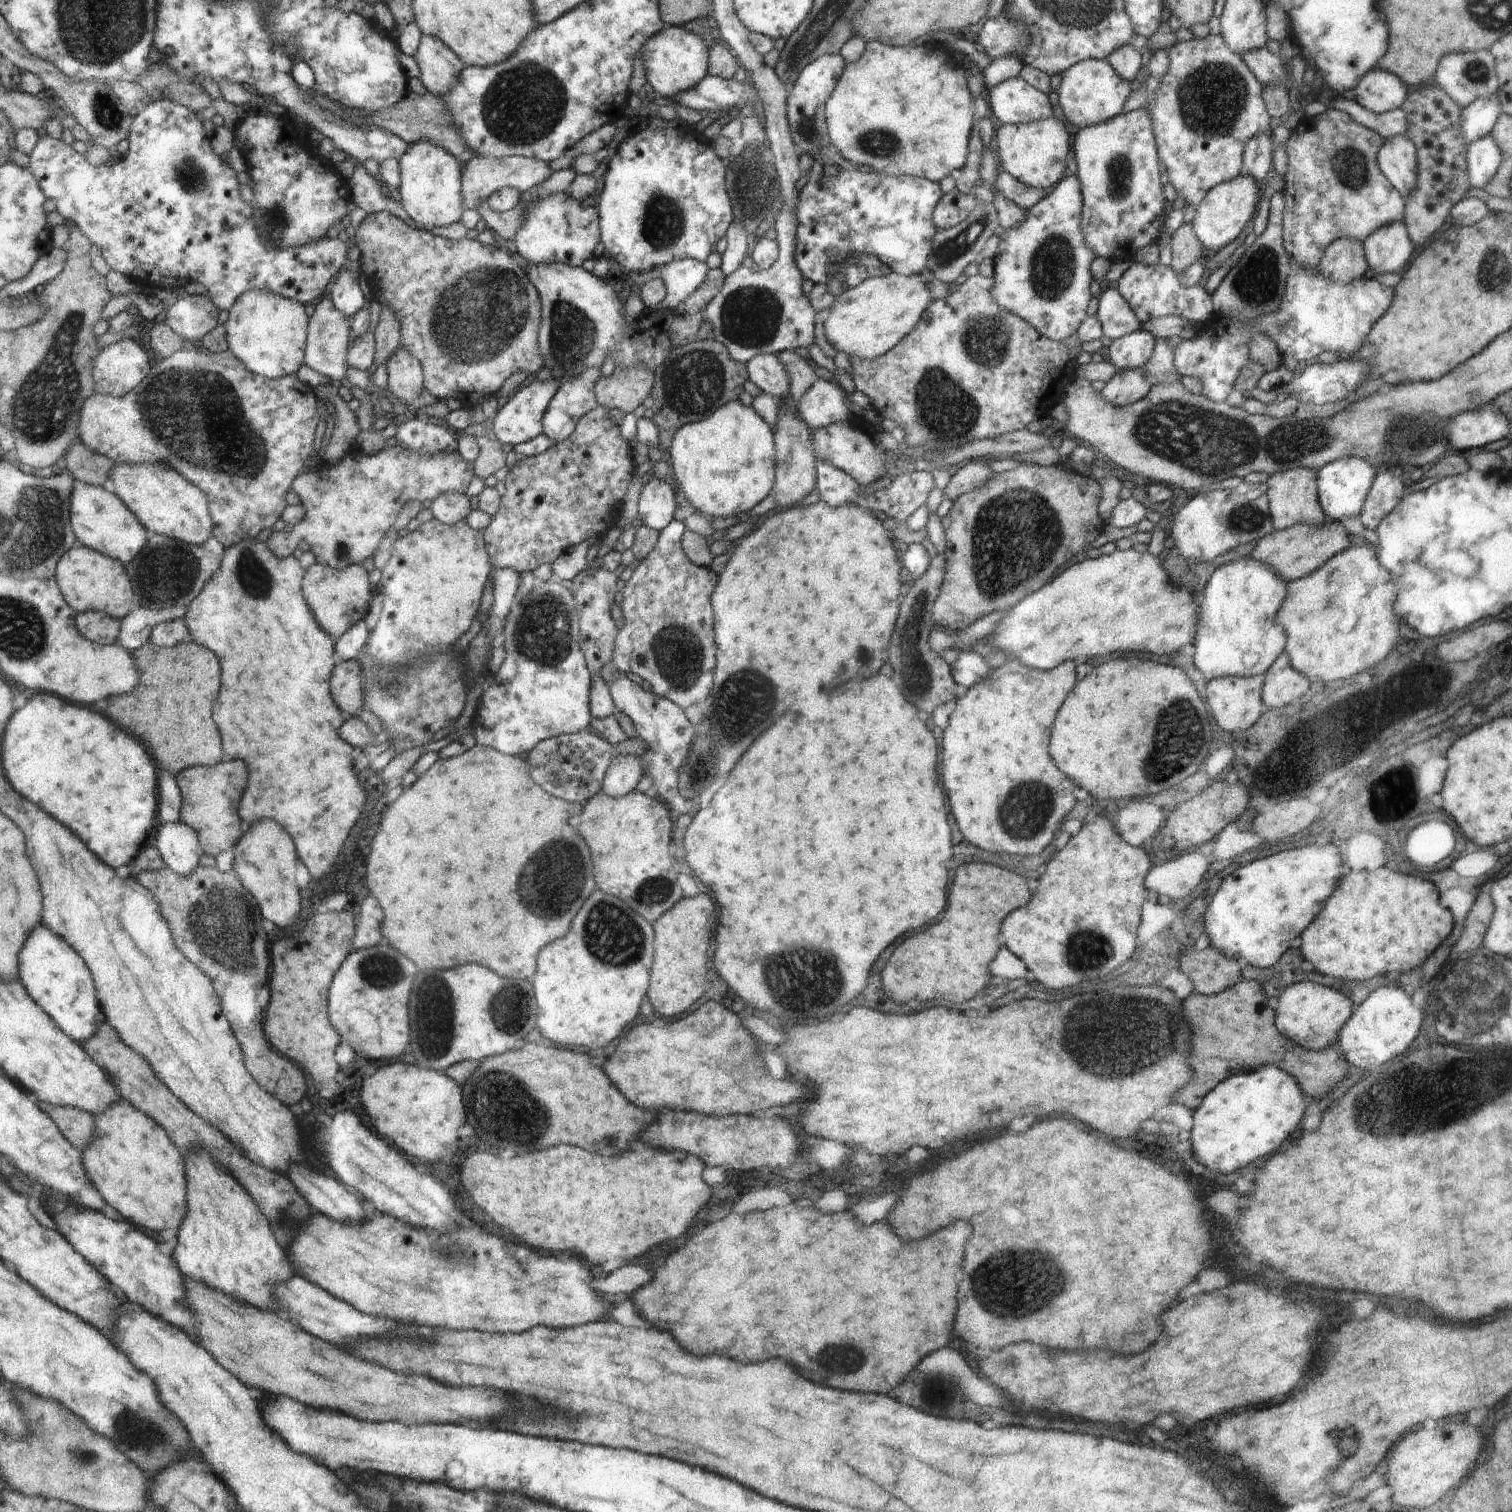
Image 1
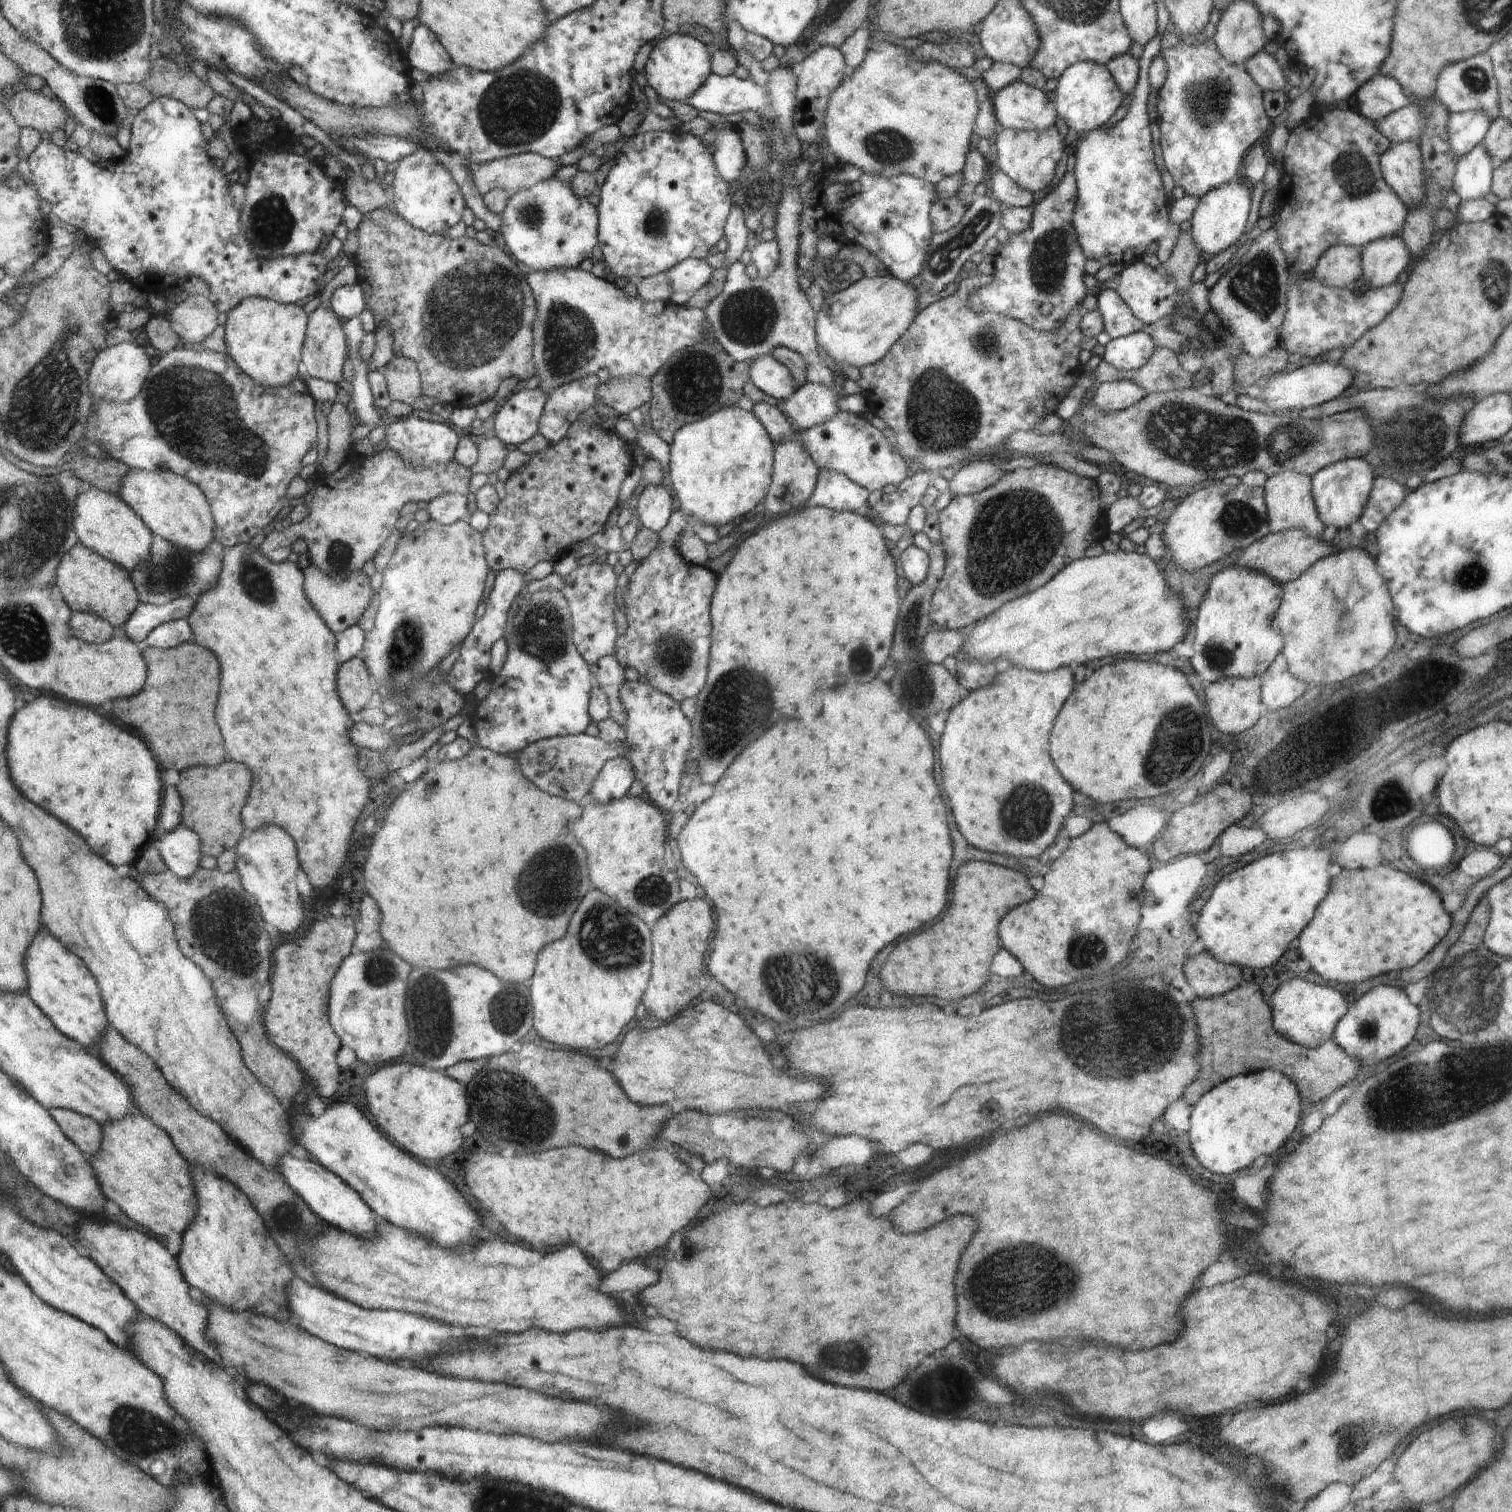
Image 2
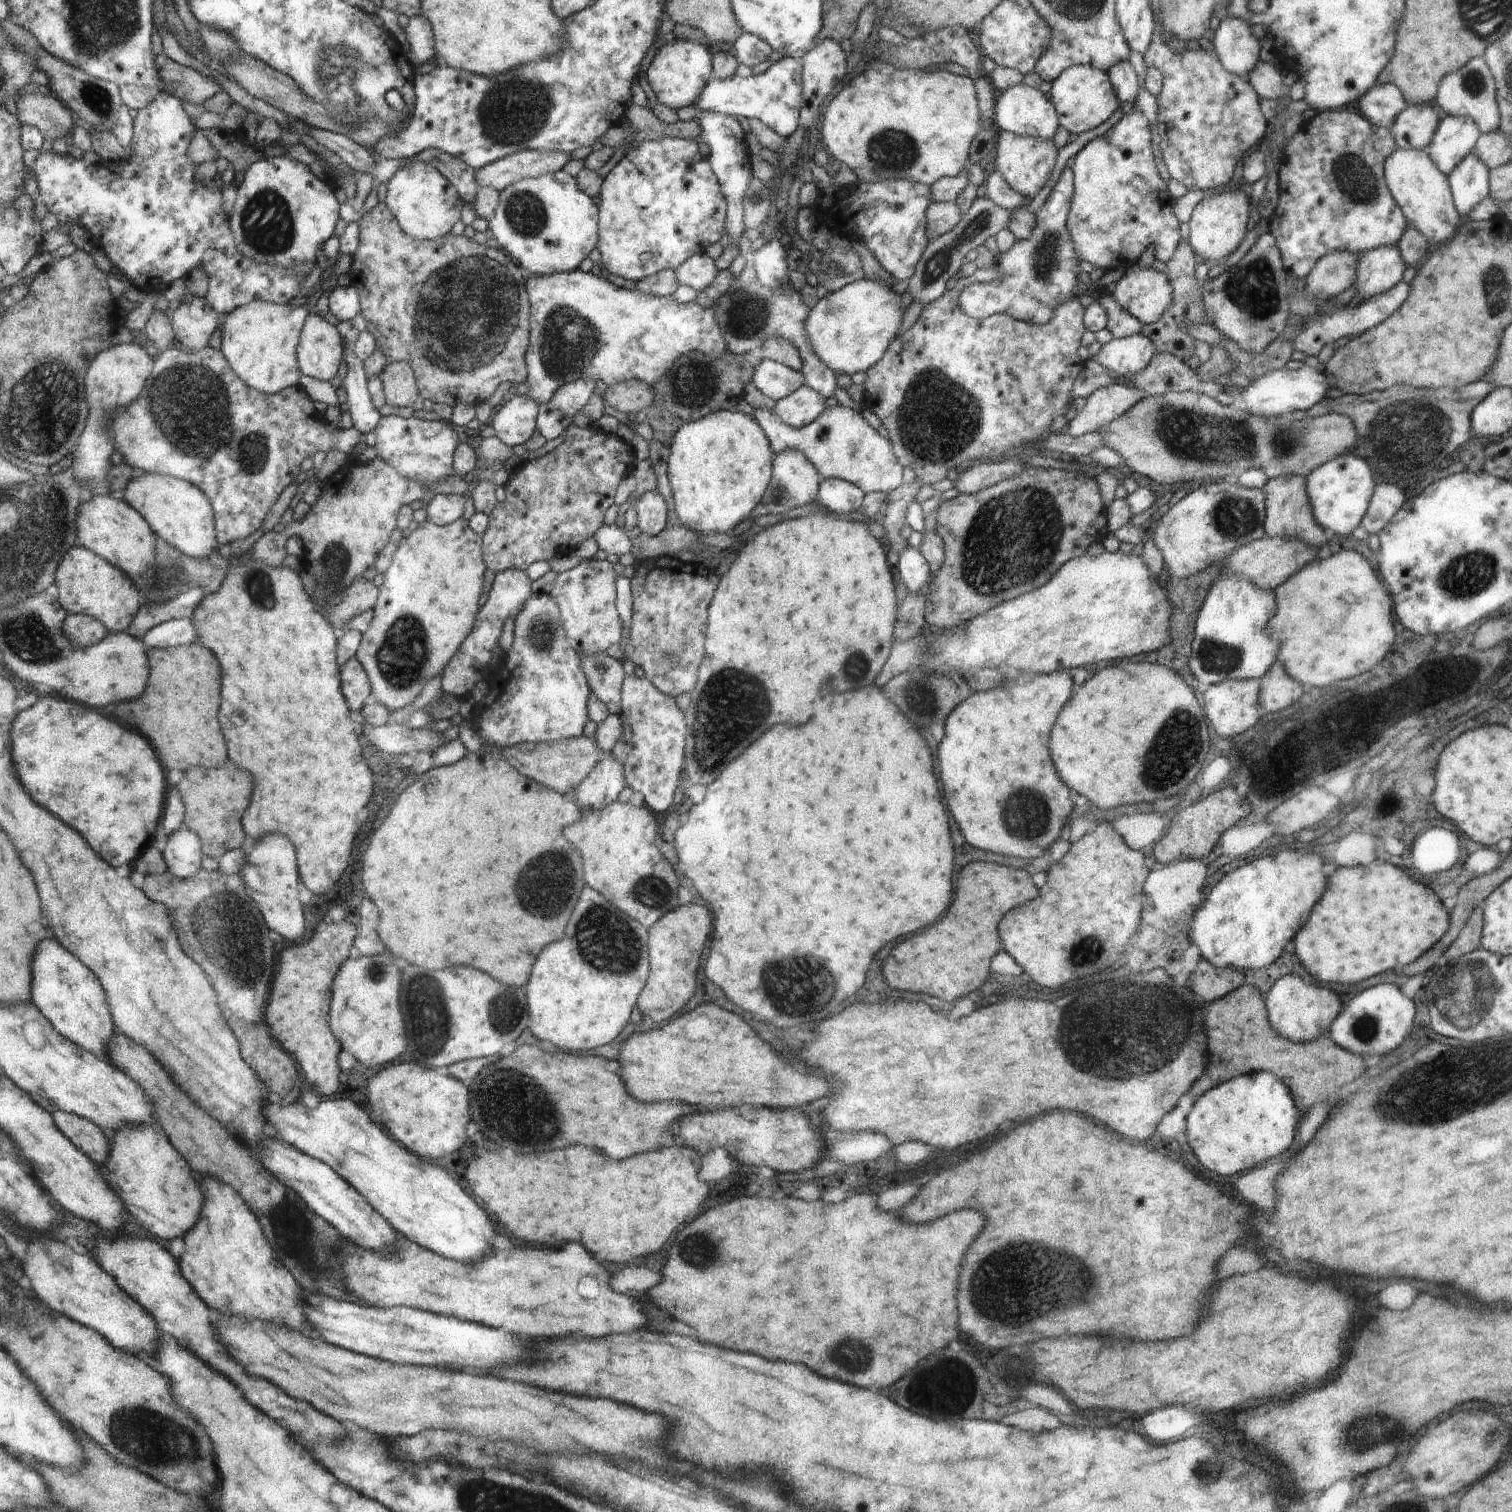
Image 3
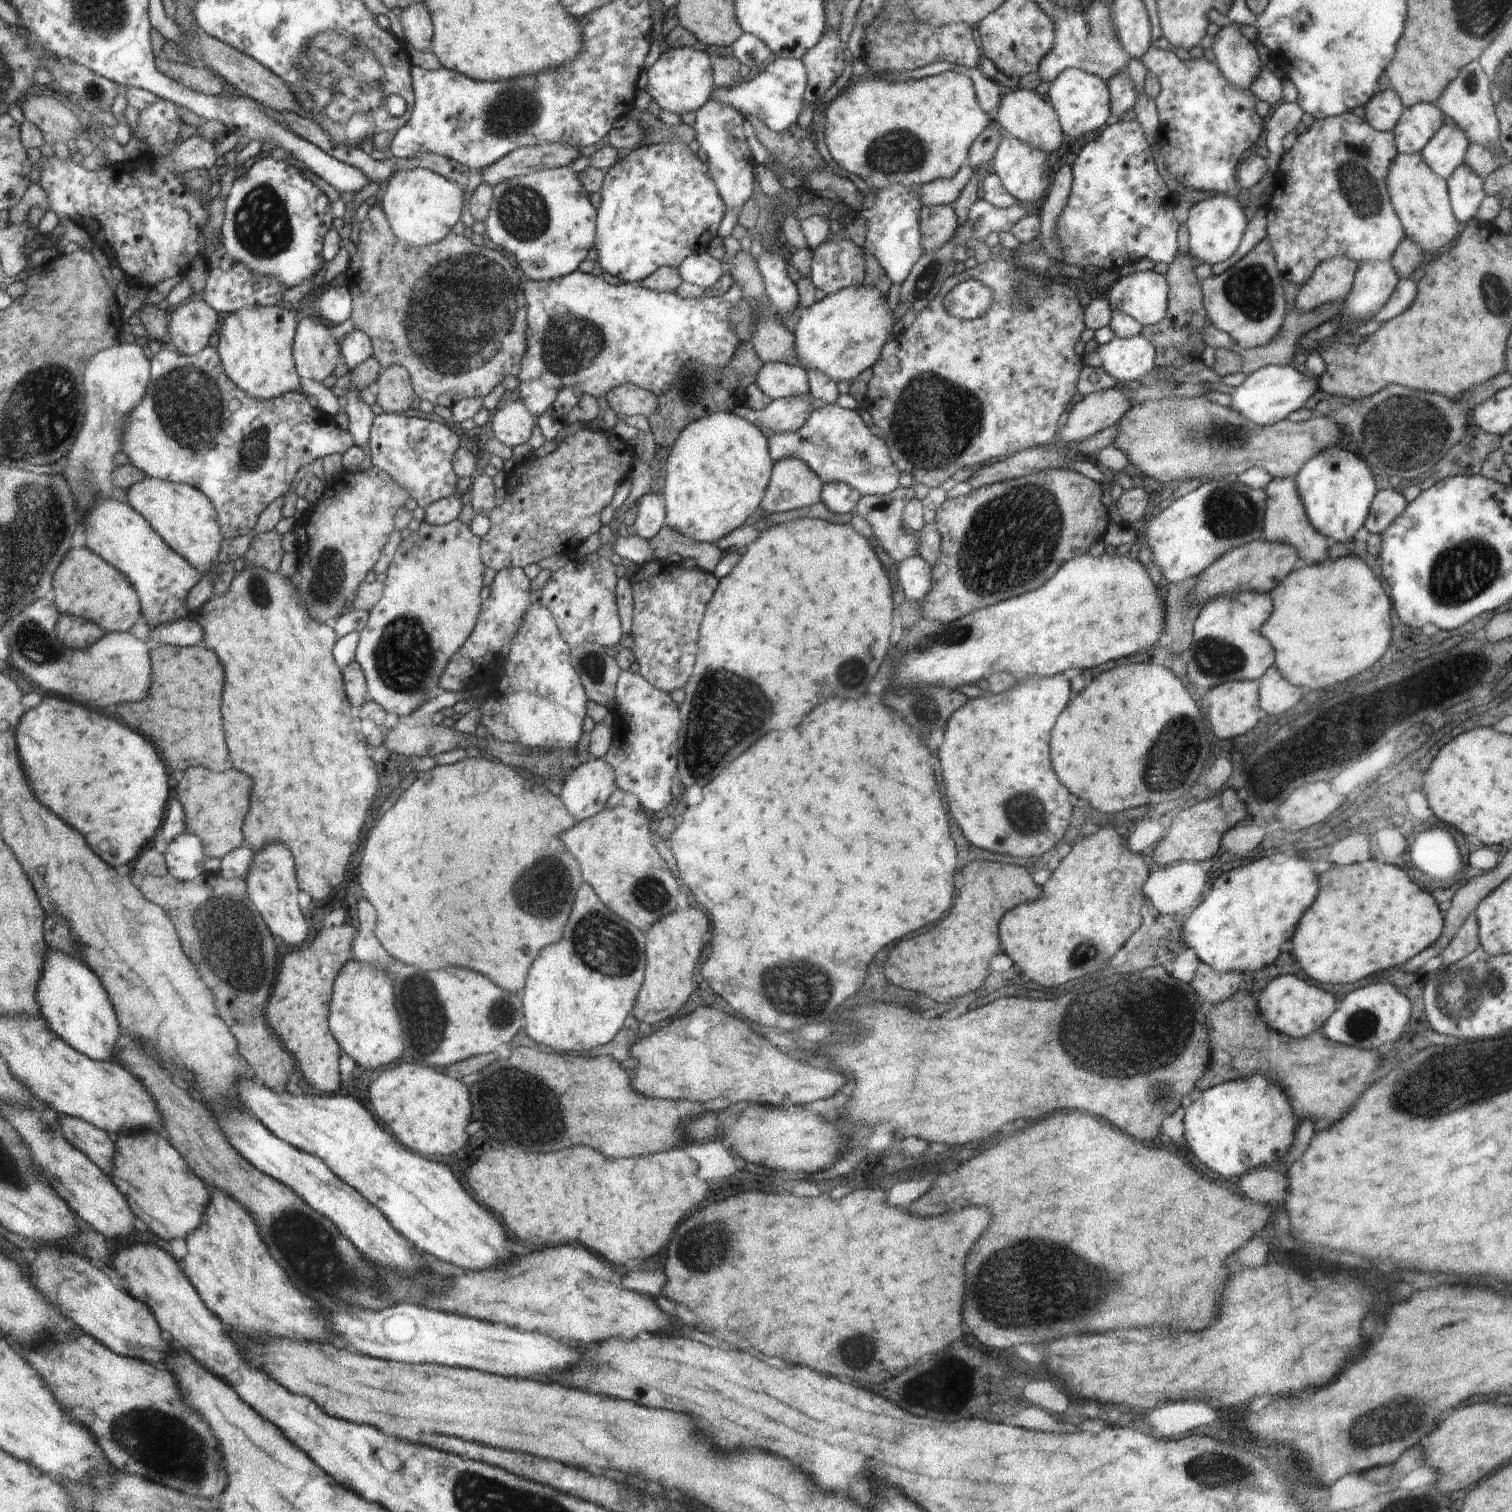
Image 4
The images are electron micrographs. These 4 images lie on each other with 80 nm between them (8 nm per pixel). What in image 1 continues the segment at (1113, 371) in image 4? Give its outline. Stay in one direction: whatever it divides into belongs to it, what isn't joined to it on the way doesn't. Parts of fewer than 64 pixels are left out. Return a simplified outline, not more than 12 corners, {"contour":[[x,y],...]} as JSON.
{"contour":[[1143,329],[1114,339],[1111,364],[1144,368],[1155,337]]}

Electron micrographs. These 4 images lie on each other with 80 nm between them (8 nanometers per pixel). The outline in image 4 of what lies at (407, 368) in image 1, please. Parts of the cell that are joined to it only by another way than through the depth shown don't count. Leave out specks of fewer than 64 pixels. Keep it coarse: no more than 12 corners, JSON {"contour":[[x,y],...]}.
{"contour":[[385,368],[376,382],[384,413],[404,414],[414,392],[407,368]]}

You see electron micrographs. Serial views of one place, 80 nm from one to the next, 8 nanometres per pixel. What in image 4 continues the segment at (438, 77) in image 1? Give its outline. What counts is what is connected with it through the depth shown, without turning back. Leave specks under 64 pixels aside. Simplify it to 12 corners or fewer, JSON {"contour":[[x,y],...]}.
{"contour":[[425,3],[402,11],[404,41],[432,50],[433,21]]}

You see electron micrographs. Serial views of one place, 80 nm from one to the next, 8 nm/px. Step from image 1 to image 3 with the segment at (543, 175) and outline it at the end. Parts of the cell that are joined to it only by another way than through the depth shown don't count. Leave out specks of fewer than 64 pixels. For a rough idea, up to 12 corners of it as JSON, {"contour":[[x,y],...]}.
{"contour":[[523,149],[475,172],[497,190],[559,172],[570,152]]}

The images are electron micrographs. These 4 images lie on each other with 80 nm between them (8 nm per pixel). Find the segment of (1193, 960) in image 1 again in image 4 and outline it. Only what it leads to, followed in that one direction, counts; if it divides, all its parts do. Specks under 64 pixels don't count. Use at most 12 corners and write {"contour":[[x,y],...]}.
{"contour":[[1199,962],[1191,985],[1215,1005],[1243,988],[1238,971]]}

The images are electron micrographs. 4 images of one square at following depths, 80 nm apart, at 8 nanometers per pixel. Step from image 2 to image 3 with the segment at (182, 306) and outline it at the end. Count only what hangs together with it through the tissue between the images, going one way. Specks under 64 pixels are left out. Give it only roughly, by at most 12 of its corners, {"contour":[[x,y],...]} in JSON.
{"contour":[[189,297],[173,308],[178,346],[208,347],[218,329],[213,306]]}

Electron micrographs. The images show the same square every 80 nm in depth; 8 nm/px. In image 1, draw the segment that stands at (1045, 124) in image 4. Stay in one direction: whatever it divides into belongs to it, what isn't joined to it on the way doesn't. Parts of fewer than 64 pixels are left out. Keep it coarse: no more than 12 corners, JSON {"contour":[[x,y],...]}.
{"contour":[[1019,76],[986,92],[1002,124],[1037,123],[1048,95]]}

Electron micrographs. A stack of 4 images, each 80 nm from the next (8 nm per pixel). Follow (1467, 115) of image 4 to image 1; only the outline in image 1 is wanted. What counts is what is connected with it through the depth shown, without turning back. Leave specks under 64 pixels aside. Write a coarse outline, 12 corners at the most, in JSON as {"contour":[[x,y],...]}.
{"contour":[[1488,49],[1446,53],[1433,82],[1460,108],[1498,93]]}

